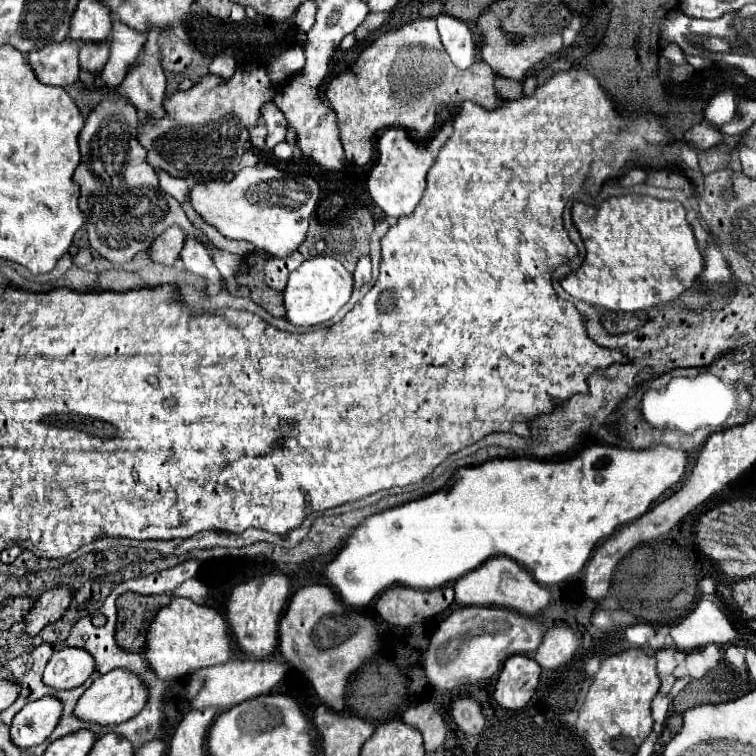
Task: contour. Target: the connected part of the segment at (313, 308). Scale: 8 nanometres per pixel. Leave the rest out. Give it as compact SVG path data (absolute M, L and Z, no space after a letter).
M316 256L306 260L288 278L288 286L282 292L286 320L296 328L312 328L330 320L352 296L352 274L334 256Z

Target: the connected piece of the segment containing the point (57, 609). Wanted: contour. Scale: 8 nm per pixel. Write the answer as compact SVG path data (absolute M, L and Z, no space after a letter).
M66 586L44 592L24 618L24 632L28 632L28 636L40 634L48 624L54 624L66 612L70 600L72 592Z

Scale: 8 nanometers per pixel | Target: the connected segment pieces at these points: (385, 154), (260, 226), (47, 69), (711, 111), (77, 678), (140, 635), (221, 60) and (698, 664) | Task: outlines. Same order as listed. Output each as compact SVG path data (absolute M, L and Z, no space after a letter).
M388 128L380 140L378 140L378 164L368 176L368 192L370 198L386 212L388 218L402 218L414 212L418 206L424 188L426 188L426 174L428 168L432 168L436 156L428 150L428 144L412 140L406 130L400 128Z
M254 166L240 170L230 182L212 180L196 184L188 194L188 202L194 212L222 236L246 240L258 250L284 258L302 246L308 218L318 204L318 192L316 180L308 174L282 172L276 166Z
M72 38L48 44L42 50L32 50L28 52L28 60L40 82L52 86L70 86L78 82L78 42Z
M730 86L724 92L718 92L710 102L706 102L702 110L704 120L714 126L730 122L734 114L736 114L736 100L734 100L734 92Z
M62 648L48 660L42 682L54 690L72 690L88 680L94 670L92 656L82 648Z
M122 594L116 600L118 622L116 622L116 642L122 650L134 652L142 650L146 642L146 628L156 612L170 602L170 596L138 596Z
M226 54L226 56L218 56L212 60L210 64L210 74L214 76L220 76L222 80L230 80L236 72L236 60L232 54Z
M715 644L707 645L704 650L696 649L686 655L685 662L690 672L690 679L702 679L715 671L721 658Z

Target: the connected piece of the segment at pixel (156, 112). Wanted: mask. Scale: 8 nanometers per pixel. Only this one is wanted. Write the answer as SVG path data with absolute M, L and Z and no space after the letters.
M142 50L140 58L136 58L136 66L120 88L136 108L156 118L164 116L162 102L166 98L166 78L160 62L162 54L146 54L146 50Z

